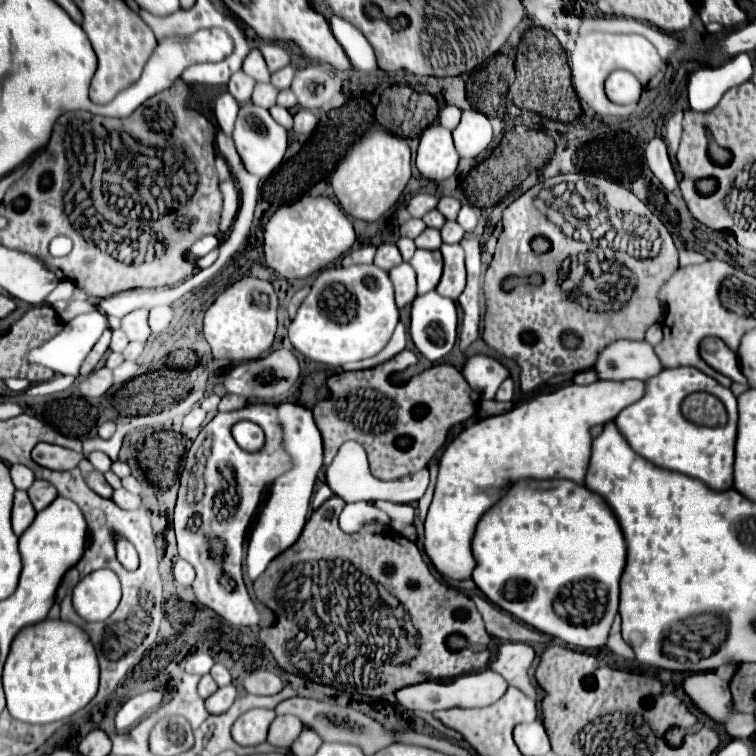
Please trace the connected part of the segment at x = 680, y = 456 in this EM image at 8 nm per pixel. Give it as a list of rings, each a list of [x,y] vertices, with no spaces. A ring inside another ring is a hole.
[[[681,366],[681,368],[667,368],[661,370],[657,376],[645,380],[645,396],[635,404],[627,406],[617,418],[615,424],[619,432],[625,436],[629,446],[649,460],[651,464],[681,472],[693,478],[699,478],[713,490],[729,490],[733,486],[733,448],[735,448],[735,434],[737,434],[737,398],[733,392],[717,380],[705,376],[697,368]],[[691,392],[709,392],[717,396],[729,414],[729,422],[725,426],[709,428],[689,422],[681,414],[681,402]]]

